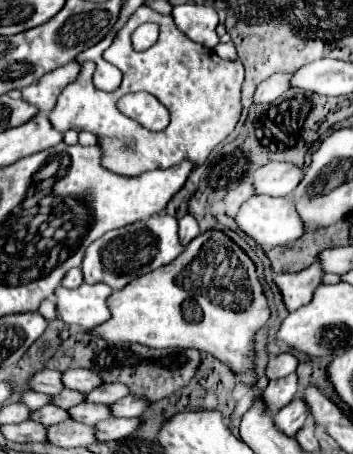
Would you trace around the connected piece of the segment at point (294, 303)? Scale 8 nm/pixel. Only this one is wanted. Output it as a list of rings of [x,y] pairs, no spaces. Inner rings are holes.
[[[318,262],[300,272],[294,272],[294,274],[284,274],[284,272],[276,274],[274,284],[278,286],[278,290],[282,294],[286,310],[294,312],[300,306],[308,304],[316,286],[320,284],[320,278],[322,278],[322,270],[320,270]]]

